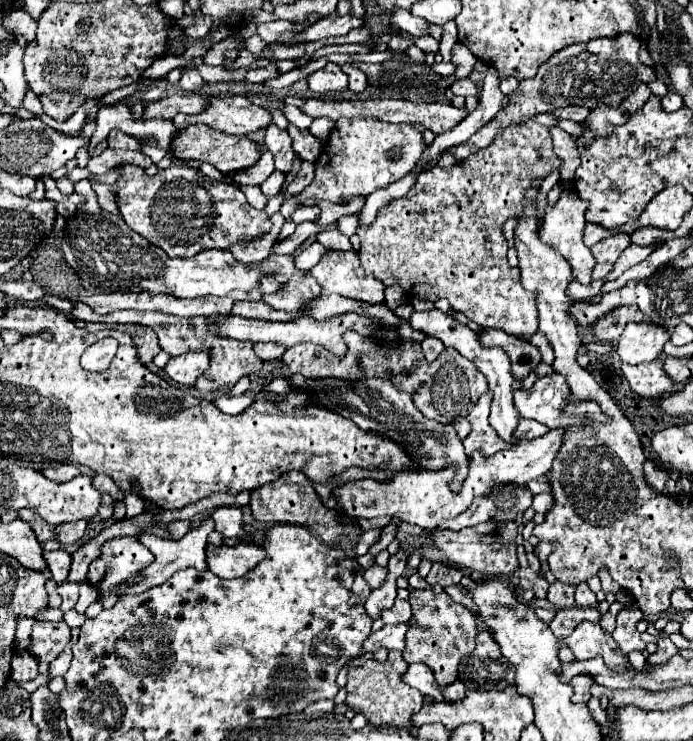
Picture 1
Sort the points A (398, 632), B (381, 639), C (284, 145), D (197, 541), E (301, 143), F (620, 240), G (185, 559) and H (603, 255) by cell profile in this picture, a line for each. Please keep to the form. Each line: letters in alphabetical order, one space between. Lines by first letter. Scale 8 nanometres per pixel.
A B
C
D G
E
F H

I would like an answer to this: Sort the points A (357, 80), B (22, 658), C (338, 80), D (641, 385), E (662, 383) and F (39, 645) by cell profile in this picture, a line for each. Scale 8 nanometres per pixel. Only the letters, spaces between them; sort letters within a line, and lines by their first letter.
A
B
C
D E
F

